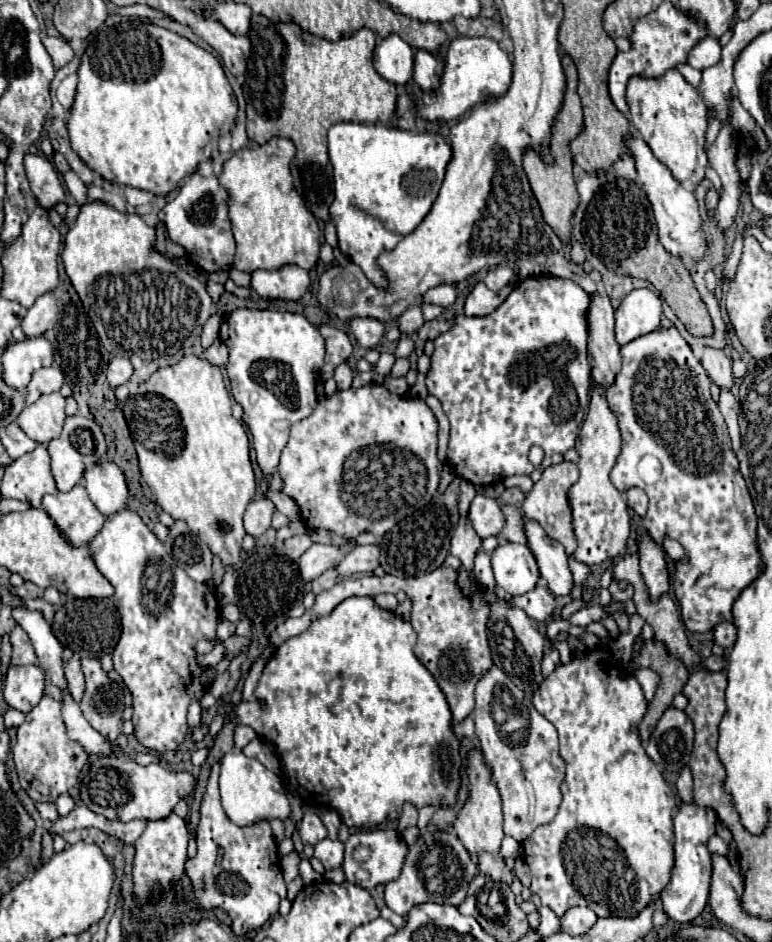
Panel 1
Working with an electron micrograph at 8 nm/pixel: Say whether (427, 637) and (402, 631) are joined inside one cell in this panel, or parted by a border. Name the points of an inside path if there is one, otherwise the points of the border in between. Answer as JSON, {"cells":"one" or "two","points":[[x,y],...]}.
{"cells":"two","points":[[411,621],[414,630],[417,632],[417,641],[414,642],[413,653],[432,673],[432,676],[434,676],[442,690]]}

